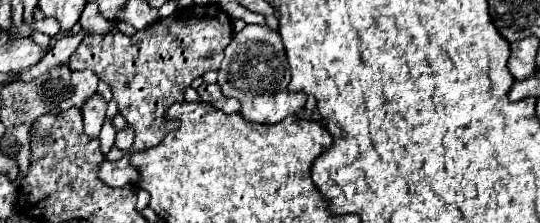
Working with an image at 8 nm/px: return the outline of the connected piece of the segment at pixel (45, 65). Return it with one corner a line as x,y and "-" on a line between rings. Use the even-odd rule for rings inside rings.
81,31
75,35
64,35
64,37
56,39
56,41
54,41
54,47
52,47
52,51
50,51
48,55
44,55
44,57
42,57
36,65
32,65
30,69
20,71
20,75
22,75
20,79
22,79
22,81
36,79
36,77
40,77
42,73
50,71
52,67
58,67
58,65
66,63
66,61
70,59
70,55
76,51
76,47
80,45
80,41
84,39
85,34
87,33

